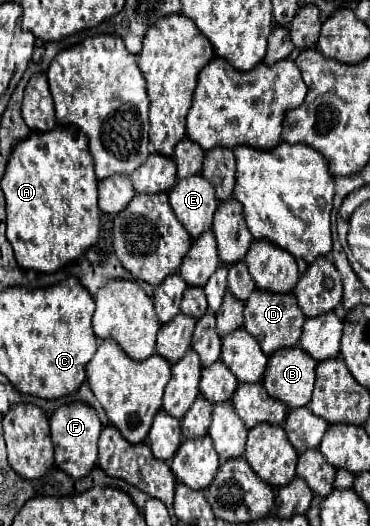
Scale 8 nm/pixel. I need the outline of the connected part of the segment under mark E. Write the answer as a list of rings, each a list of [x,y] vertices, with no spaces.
[[[202,175],[180,179],[168,195],[174,215],[194,239],[212,227],[218,201],[214,187]]]

